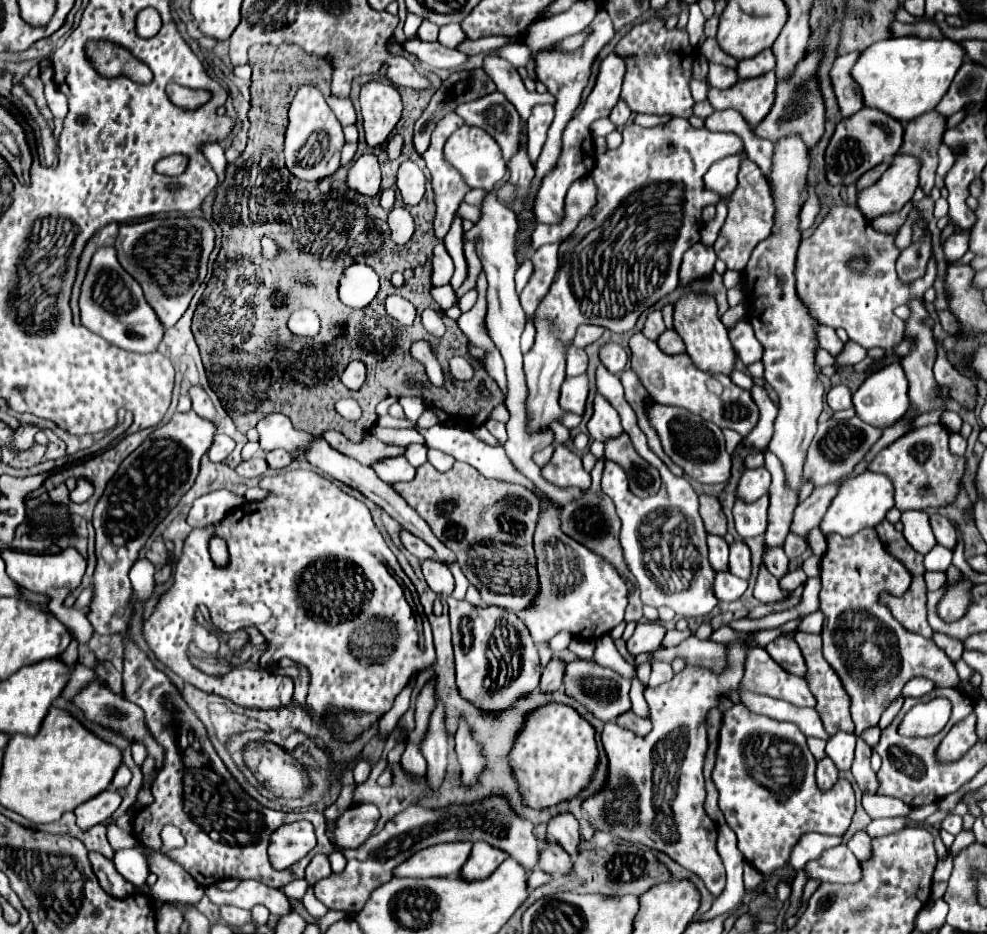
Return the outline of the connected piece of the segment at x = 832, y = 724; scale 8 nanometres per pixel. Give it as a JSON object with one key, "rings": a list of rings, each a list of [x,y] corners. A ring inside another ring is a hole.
{"rings":[[[798,631],[794,635],[794,639],[802,649],[802,655],[804,655],[804,661],[806,661],[806,677],[804,679],[808,683],[812,695],[816,697],[816,711],[820,713],[820,719],[824,723],[826,733],[828,735],[834,735],[838,731],[854,733],[854,721],[852,721],[852,715],[850,715],[850,695],[846,693],[840,677],[834,673],[834,669],[830,669],[830,665],[822,657],[822,637]]]}

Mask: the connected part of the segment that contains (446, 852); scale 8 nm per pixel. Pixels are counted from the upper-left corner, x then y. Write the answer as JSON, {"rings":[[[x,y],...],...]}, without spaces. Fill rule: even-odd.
{"rings":[[[442,843],[422,849],[398,865],[394,877],[456,877],[470,855],[470,847],[472,843]]]}

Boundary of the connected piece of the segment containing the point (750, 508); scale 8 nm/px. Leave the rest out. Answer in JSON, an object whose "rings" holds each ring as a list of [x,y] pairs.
{"rings":[[[764,495],[760,501],[754,503],[742,503],[736,501],[732,515],[736,531],[742,539],[758,537],[766,531],[766,509],[768,509],[768,495]]]}

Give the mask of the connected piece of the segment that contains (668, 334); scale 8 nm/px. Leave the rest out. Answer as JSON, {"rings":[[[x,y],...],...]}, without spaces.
{"rings":[[[666,329],[660,337],[658,337],[658,347],[664,353],[682,353],[684,351],[684,343],[680,339],[680,335],[674,329]]]}

